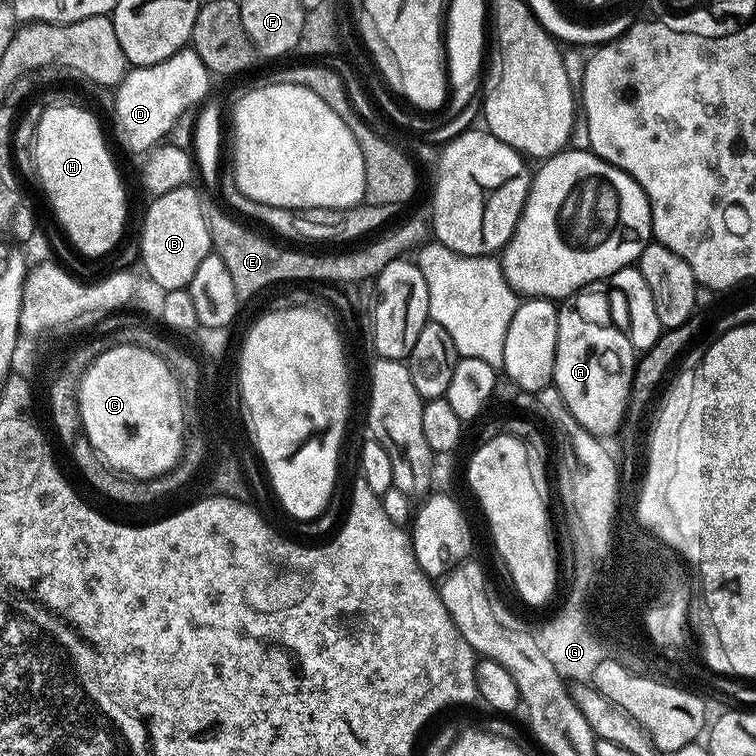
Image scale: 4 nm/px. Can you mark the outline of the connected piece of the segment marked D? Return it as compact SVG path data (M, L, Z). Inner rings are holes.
M191 47L183 48L178 54L174 54L169 60L158 62L154 66L133 67L124 81L115 87L116 109L116 140L128 152L142 152L148 154L153 148L167 137L168 132L178 122L178 118L184 112L191 112L197 106L204 104L209 99L208 87L214 83L213 77L206 70L202 58L193 52Z

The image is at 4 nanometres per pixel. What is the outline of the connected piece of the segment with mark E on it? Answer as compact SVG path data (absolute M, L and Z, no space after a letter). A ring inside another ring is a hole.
M205 203L204 217L208 220L212 247L220 255L222 262L226 262L230 278L234 278L234 290L241 302L248 302L255 292L260 292L271 284L280 284L283 280L318 280L317 282L327 282L335 286L346 286L344 284L356 286L361 280L371 281L390 262L407 257L413 250L419 249L430 236L430 224L427 219L408 220L405 224L397 223L392 226L397 228L389 227L387 231L373 239L377 239L373 244L368 244L365 248L356 248L353 252L340 250L337 251L340 252L337 256L307 256L304 252L291 252L288 248L279 248L274 241L251 232L247 228L249 227L247 223L238 225L233 236L227 236L228 228L224 223L227 222L229 213L219 203L217 204Z

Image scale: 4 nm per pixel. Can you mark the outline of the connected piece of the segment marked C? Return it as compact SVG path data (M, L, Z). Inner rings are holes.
M140 344L116 346L95 357L92 365L84 369L76 394L83 435L104 464L133 480L152 479L169 472L179 462L184 448L183 394L180 381L163 355L148 348Z

